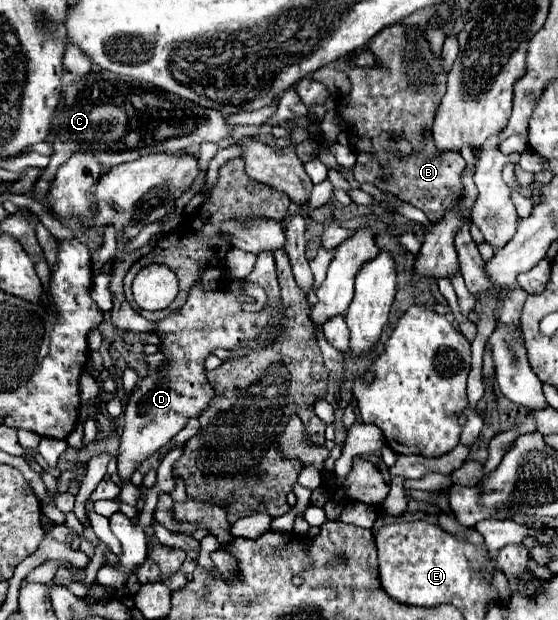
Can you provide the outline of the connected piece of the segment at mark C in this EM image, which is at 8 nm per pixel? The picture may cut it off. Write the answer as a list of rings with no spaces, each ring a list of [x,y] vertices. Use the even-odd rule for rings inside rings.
[[[100,70],[100,72],[88,72],[86,76],[78,78],[76,82],[68,84],[62,90],[62,98],[60,104],[56,108],[54,114],[54,142],[52,142],[52,156],[50,156],[50,164],[42,170],[42,176],[38,178],[38,182],[32,188],[32,198],[44,198],[46,190],[56,174],[56,170],[72,156],[76,154],[82,146],[92,146],[92,154],[100,160],[100,164],[104,168],[112,168],[118,166],[122,162],[134,160],[138,156],[146,156],[146,154],[154,154],[154,152],[166,152],[166,150],[184,150],[202,142],[220,142],[222,138],[228,138],[232,134],[234,126],[228,124],[226,116],[218,110],[212,108],[204,108],[198,106],[190,100],[182,100],[176,94],[158,90],[154,86],[150,88],[134,88],[132,82],[128,78],[110,74],[108,70]],[[102,126],[108,126],[106,132],[102,132]]]

